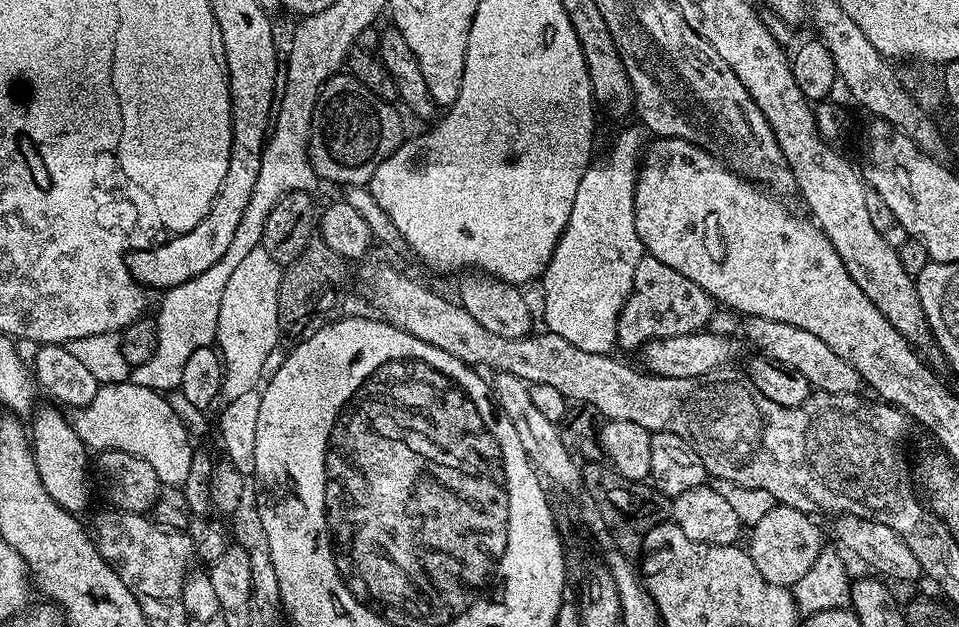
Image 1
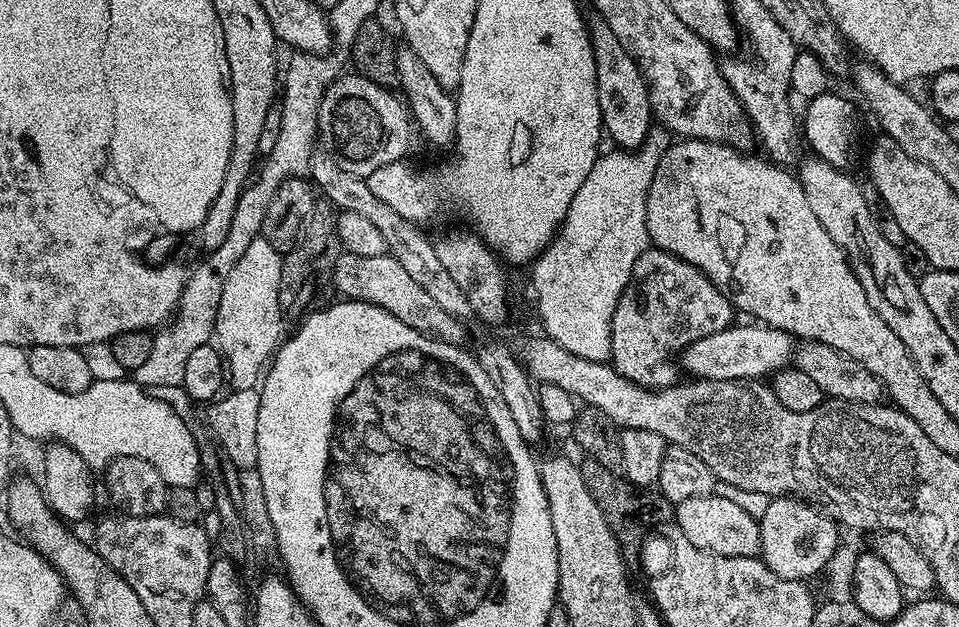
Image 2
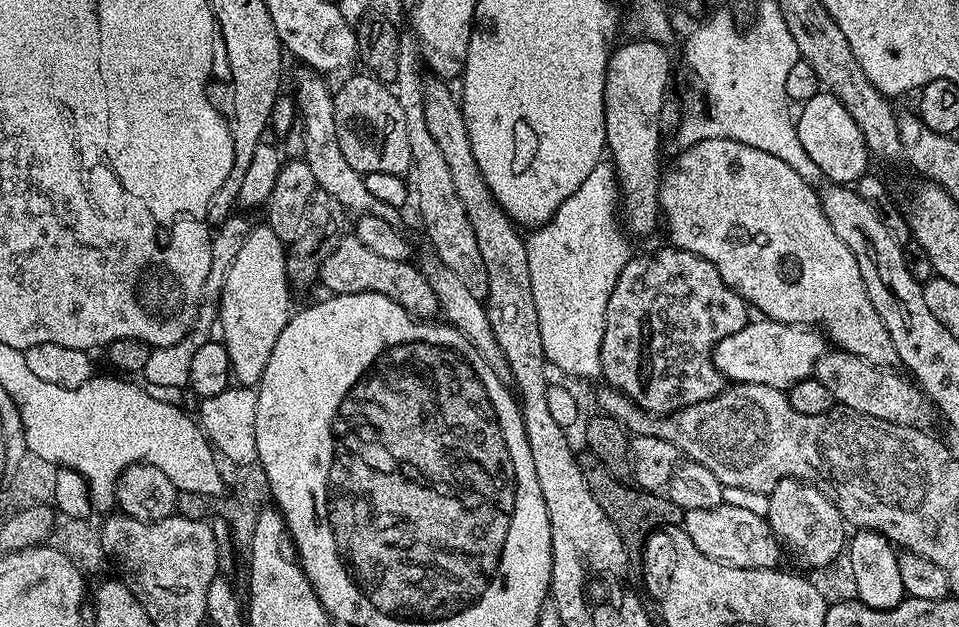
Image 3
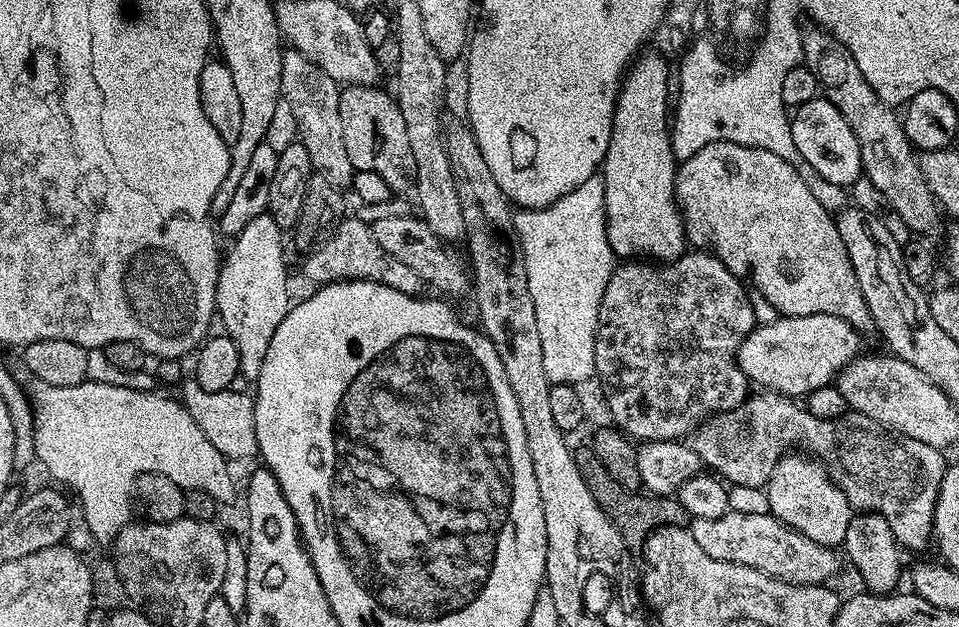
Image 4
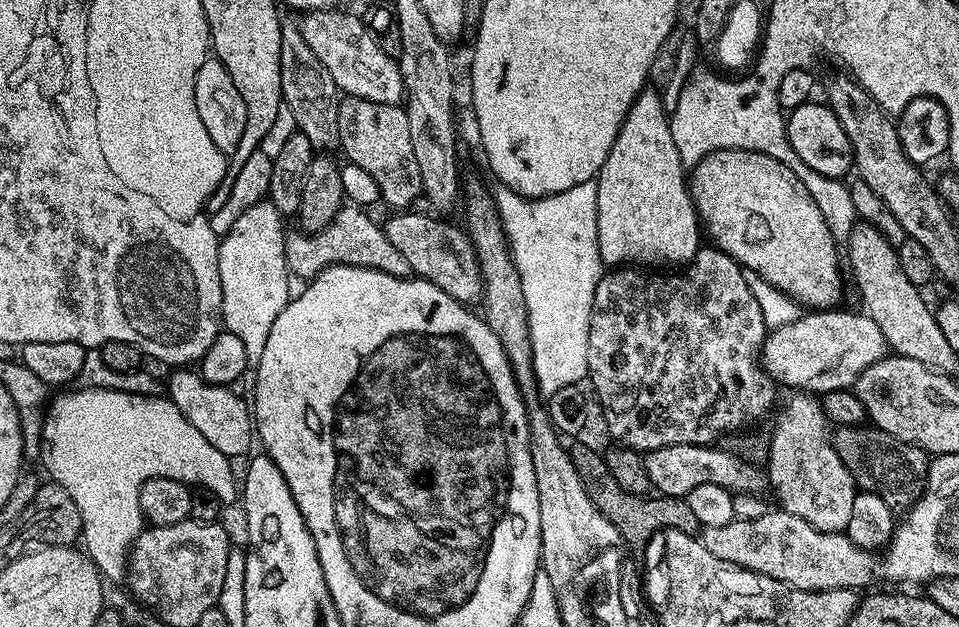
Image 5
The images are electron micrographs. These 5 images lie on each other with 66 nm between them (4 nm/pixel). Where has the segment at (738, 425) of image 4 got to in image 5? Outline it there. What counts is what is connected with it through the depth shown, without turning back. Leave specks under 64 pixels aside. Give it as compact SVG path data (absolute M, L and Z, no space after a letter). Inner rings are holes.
M875 426L836 428L834 443L842 462L850 470L857 489L886 498L893 509L907 509L916 503L920 493L924 491L930 456L918 446L887 436L881 428Z

